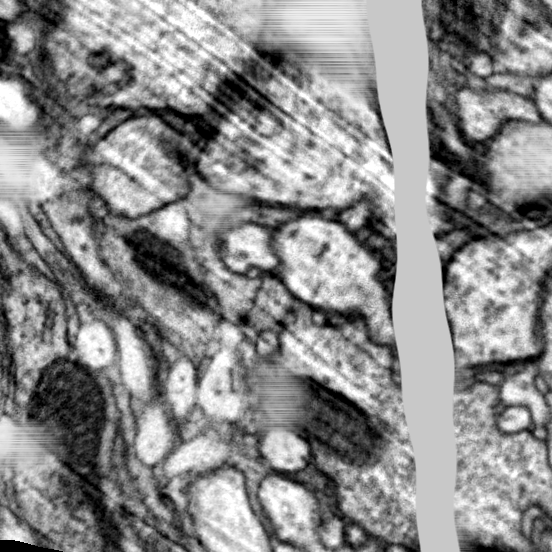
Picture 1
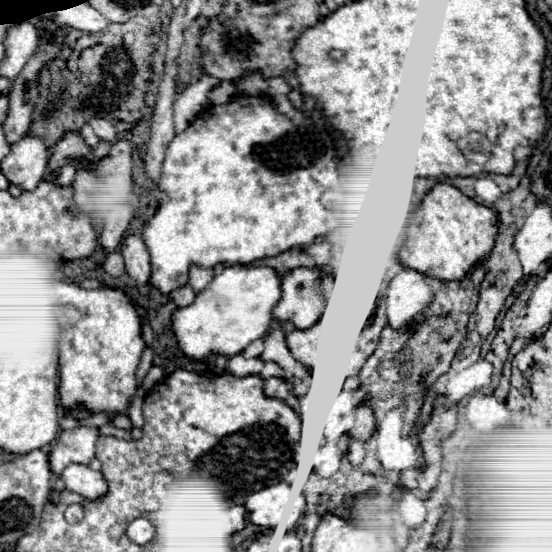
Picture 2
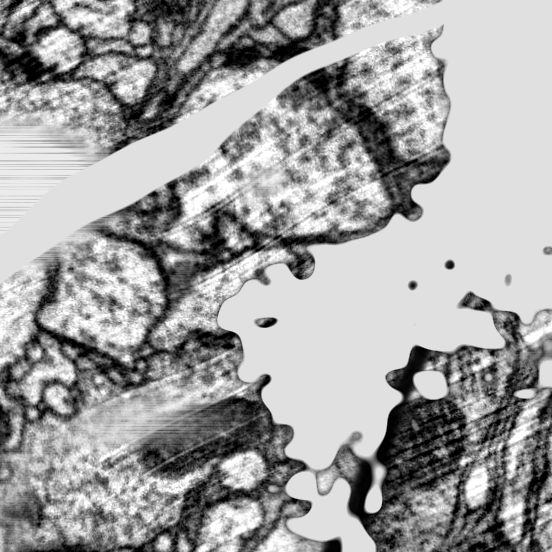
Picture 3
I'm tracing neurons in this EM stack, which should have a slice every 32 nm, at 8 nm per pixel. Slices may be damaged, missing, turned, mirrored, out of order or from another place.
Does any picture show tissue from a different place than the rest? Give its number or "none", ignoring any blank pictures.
none

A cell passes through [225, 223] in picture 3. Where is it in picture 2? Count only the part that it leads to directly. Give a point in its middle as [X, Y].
[199, 277]

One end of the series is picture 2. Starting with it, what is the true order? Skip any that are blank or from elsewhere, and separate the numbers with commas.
2, 1, 3

